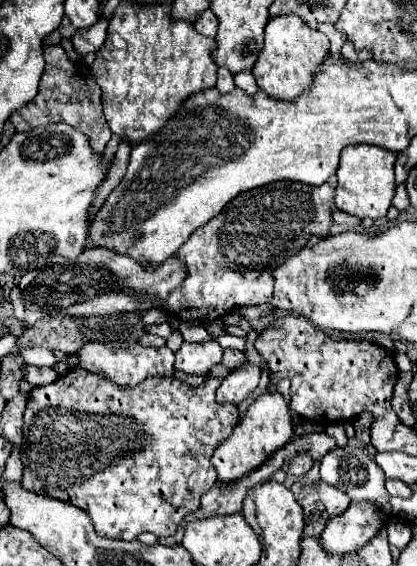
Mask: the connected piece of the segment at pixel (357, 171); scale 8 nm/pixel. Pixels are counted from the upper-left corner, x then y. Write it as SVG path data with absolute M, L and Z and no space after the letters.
M357 144L347 146L341 150L341 162L337 168L337 196L335 206L347 214L353 214L357 218L381 218L387 214L393 194L395 194L395 174L393 164L397 160L397 154L379 146L369 144Z

